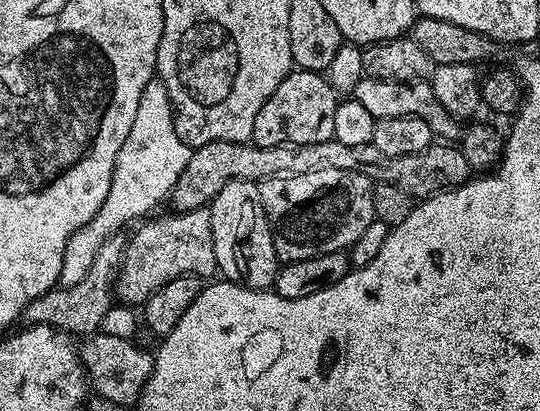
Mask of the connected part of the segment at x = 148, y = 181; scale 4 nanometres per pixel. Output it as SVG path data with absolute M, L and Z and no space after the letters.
M150 81L148 87L144 87L144 95L140 95L140 107L136 107L136 119L128 130L128 139L124 139L124 147L120 147L120 155L116 155L108 195L100 211L96 211L87 225L77 229L64 247L58 276L61 288L76 287L76 283L88 275L94 256L102 250L106 241L122 231L129 221L137 222L151 214L148 212L173 194L176 179L180 179L180 171L188 167L191 152L191 146L185 145L180 135L176 135L174 107L168 91L161 81Z

